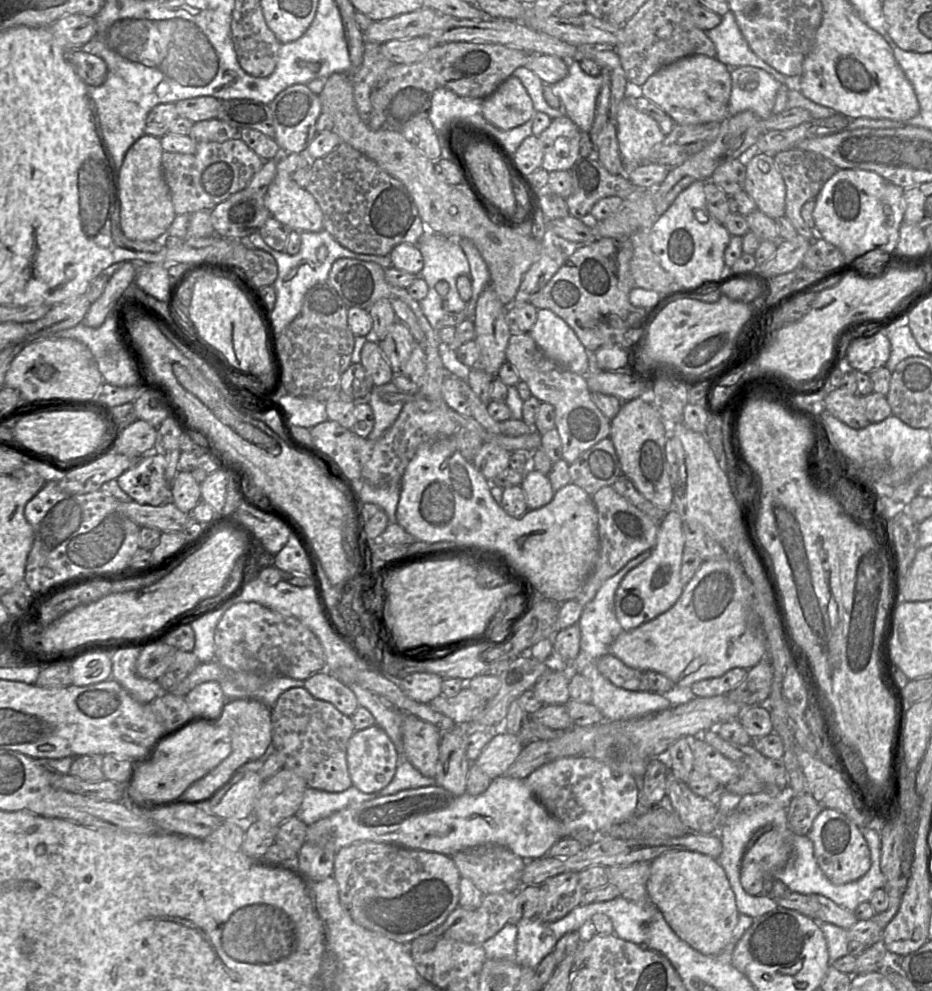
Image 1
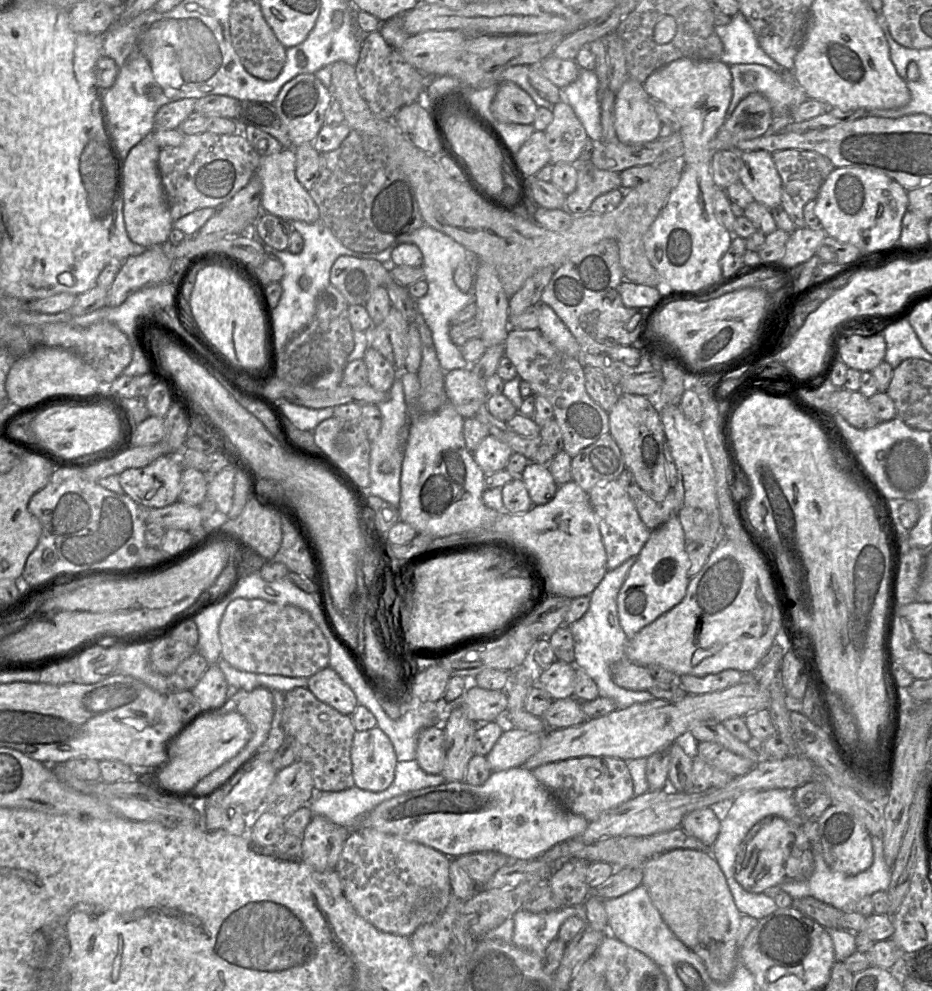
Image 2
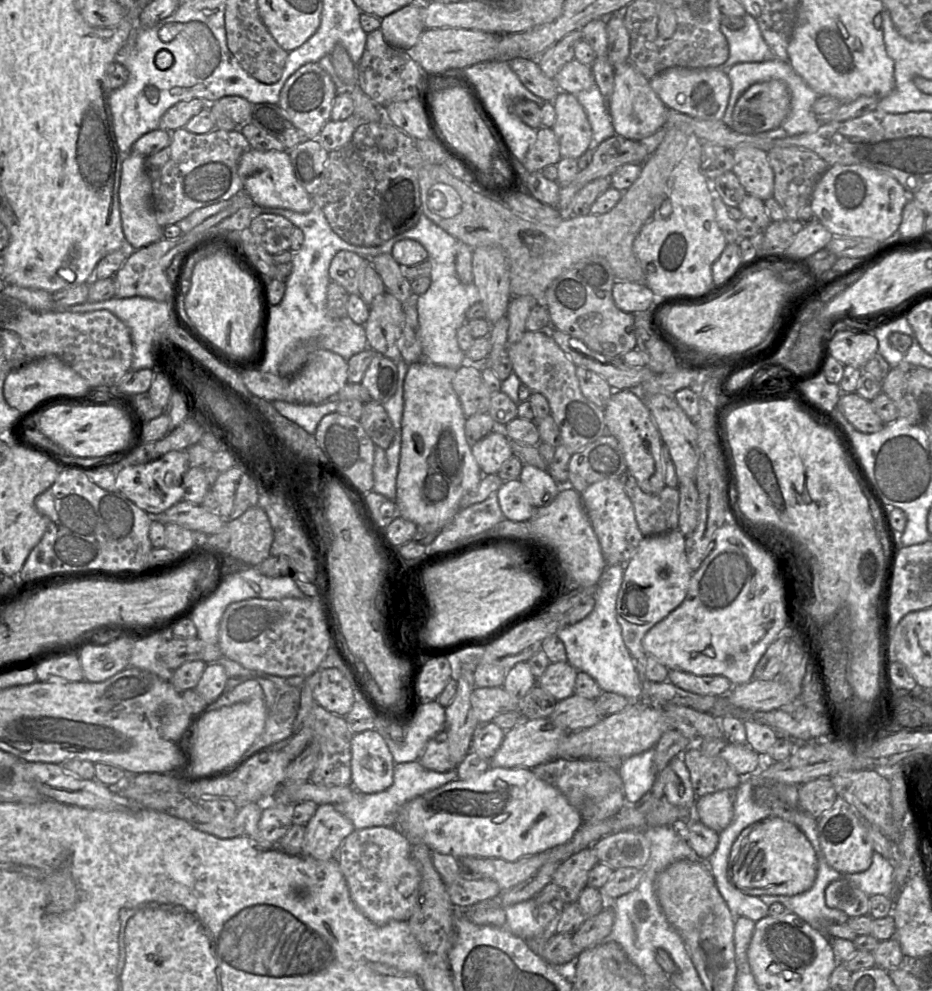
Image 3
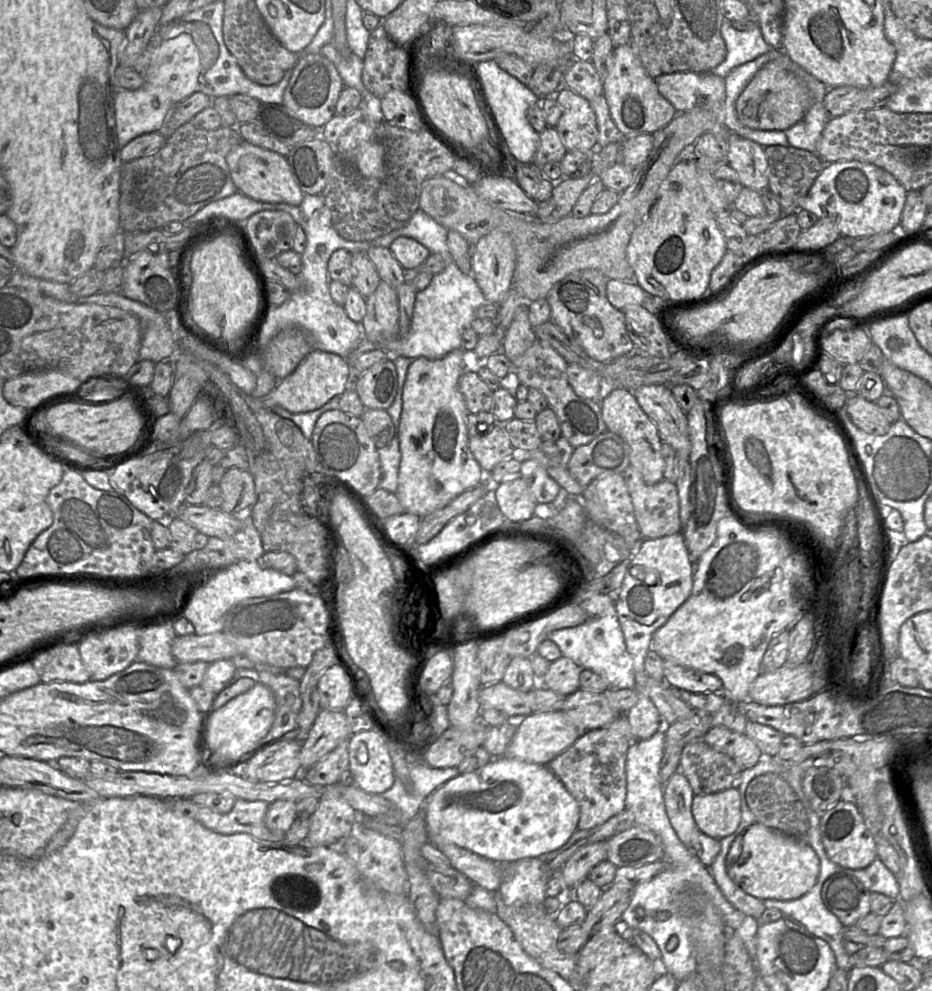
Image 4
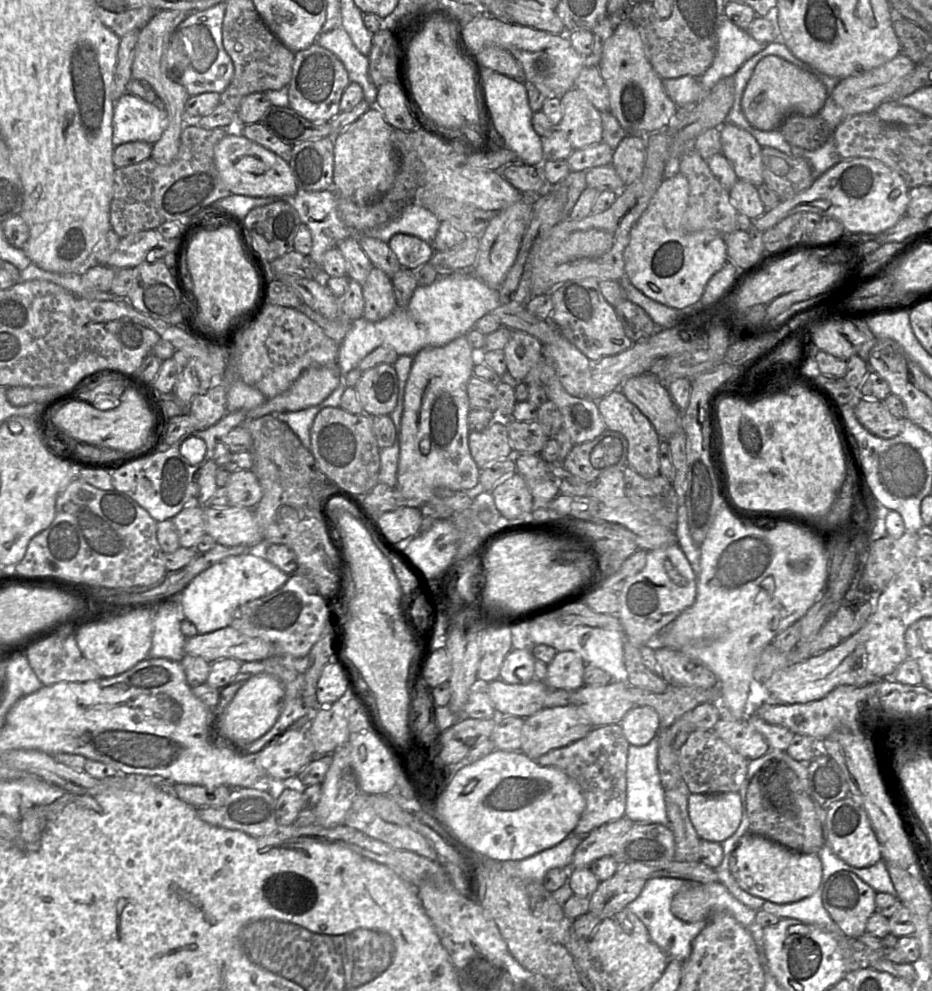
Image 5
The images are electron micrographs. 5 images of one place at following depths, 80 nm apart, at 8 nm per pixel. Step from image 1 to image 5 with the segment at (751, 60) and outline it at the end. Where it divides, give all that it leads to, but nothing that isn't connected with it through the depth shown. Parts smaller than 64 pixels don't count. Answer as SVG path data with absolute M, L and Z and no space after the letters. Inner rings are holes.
M725 17L717 33L717 50L711 66L699 77L702 87L710 91L718 81L733 77L750 58L767 44L756 41Z

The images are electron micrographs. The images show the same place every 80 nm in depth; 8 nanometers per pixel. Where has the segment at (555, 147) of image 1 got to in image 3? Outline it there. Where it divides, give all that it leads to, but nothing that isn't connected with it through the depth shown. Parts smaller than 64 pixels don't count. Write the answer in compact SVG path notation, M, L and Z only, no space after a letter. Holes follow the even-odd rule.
M560 90L553 101L556 121L552 129L562 158L579 159L593 145L587 114L574 94Z

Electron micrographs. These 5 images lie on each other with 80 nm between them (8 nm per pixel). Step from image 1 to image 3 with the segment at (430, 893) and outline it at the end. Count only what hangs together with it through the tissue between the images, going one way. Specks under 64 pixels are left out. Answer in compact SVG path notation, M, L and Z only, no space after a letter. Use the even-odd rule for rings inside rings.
M375 826L355 829L337 853L350 896L358 910L377 925L408 921L419 900L421 875L411 857L411 844L397 827Z

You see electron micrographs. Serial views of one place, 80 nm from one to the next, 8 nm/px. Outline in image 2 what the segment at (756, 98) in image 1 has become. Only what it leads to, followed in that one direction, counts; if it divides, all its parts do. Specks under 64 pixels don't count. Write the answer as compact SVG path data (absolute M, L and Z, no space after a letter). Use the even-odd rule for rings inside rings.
M736 64L730 66L732 75L732 99L726 113L726 119L731 117L738 104L751 93L760 93L765 96L772 107L775 116L789 116L801 103L809 99L805 91L795 80L794 84L788 84L776 72L759 64Z

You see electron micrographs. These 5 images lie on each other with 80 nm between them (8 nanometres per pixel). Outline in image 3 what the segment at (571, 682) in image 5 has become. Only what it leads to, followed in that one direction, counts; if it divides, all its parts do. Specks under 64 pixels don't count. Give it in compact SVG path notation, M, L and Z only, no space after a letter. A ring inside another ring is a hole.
M567 661L550 663L537 679L537 685L561 701L575 693L577 672Z

